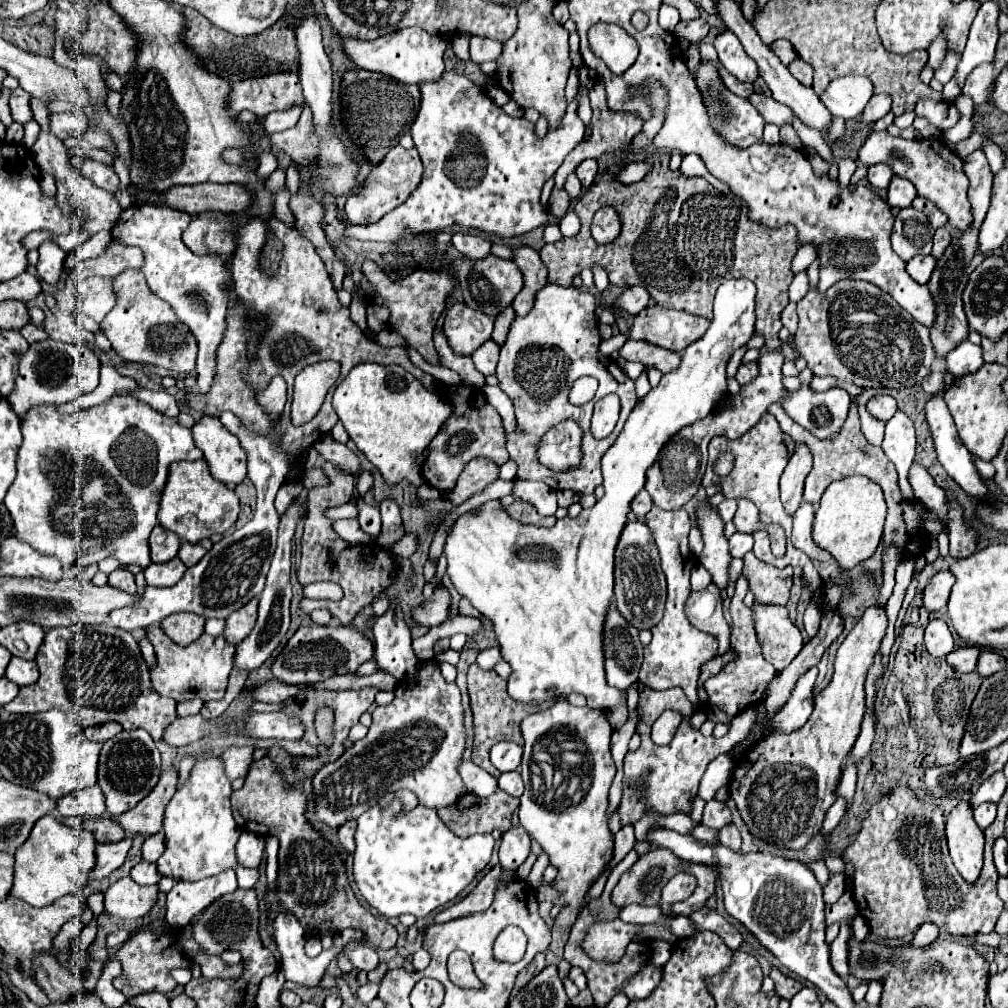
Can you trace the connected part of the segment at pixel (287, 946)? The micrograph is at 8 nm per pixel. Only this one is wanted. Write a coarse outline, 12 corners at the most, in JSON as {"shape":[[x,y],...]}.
{"shape":[[278,914],[274,936],[290,982],[318,988],[328,964],[360,930],[334,936],[334,948],[304,954],[306,934],[292,914]]}

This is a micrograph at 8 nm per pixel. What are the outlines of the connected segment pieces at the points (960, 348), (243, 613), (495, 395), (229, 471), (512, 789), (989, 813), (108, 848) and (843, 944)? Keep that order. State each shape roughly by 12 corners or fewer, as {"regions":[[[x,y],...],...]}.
{"regions":[[[964,340],[946,356],[954,378],[982,366],[982,348]],[[256,600],[230,614],[224,640],[236,646],[256,622]],[[484,386],[504,430],[516,428],[512,400],[498,386]],[[216,416],[192,434],[216,480],[246,478],[246,454]],[[504,772],[498,788],[520,798],[524,782],[518,772]],[[996,804],[974,808],[974,820],[986,830],[996,818]],[[134,834],[96,846],[94,878],[120,868]],[[840,934],[830,944],[830,964],[840,978],[848,976],[848,934]]]}

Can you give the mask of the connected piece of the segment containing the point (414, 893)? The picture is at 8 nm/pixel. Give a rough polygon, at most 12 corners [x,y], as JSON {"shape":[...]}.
{"shape":[[434,808],[358,818],[354,880],[384,918],[428,916],[490,862]]}

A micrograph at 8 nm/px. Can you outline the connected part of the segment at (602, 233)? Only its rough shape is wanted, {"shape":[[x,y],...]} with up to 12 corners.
{"shape":[[605,206],[592,221],[598,244],[610,244],[620,234],[618,212]]}

